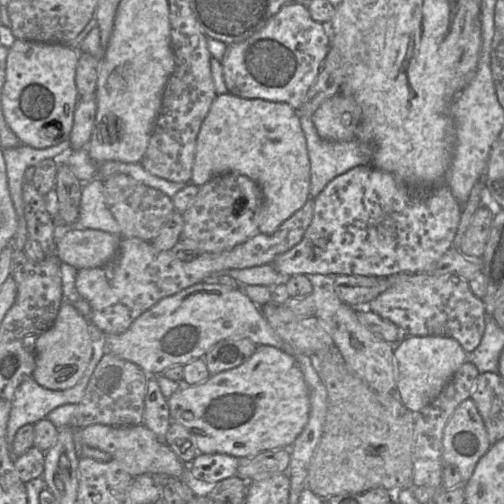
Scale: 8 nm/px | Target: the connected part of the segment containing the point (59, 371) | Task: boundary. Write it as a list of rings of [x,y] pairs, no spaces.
[[[63,300],[52,326],[36,340],[36,363],[32,377],[38,384],[50,390],[65,390],[77,384],[92,357],[88,325],[89,320],[71,302]]]

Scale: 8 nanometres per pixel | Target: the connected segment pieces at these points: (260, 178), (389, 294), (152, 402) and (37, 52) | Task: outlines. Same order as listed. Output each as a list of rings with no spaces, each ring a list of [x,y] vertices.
[[[231,93],[217,95],[200,127],[191,183],[202,186],[226,173],[239,173],[255,181],[261,189],[263,204],[258,231],[271,234],[310,198],[310,162],[300,114],[287,103],[245,99]]]
[[[398,273],[392,275],[393,285],[369,303],[372,312],[400,327],[406,336],[442,336],[459,342],[467,354],[480,344],[485,331],[486,310],[482,299],[476,297],[469,280],[457,275],[433,275],[430,273]]]
[[[149,376],[147,384],[143,424],[151,430],[158,439],[165,442],[165,437],[171,424],[167,398],[163,396],[156,376]]]
[[[21,39],[9,48],[1,104],[8,126],[22,144],[44,149],[68,140],[79,101],[75,82],[79,53],[68,44]]]

